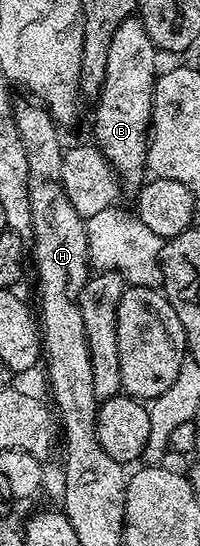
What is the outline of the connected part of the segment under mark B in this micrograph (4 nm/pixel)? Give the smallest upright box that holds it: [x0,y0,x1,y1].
[93,17,159,193]

